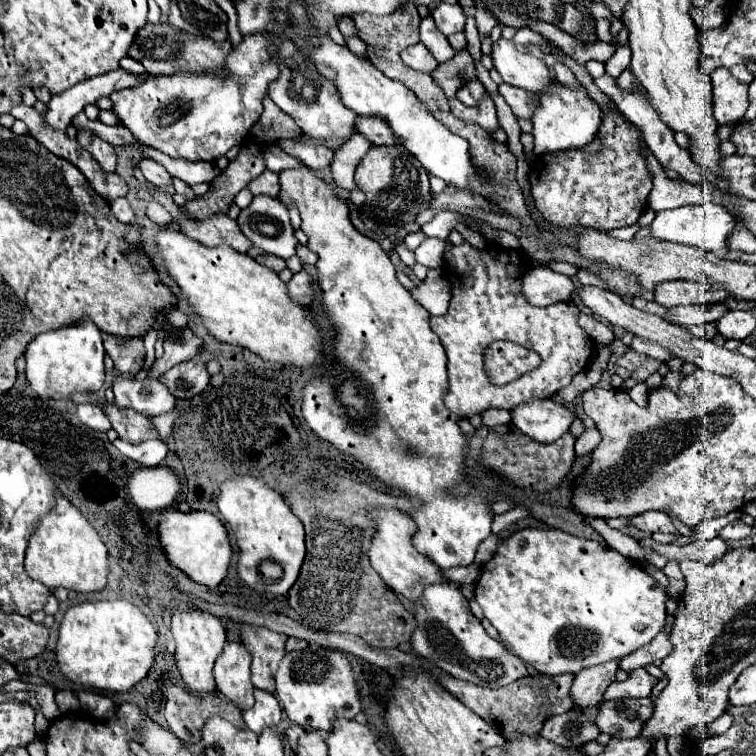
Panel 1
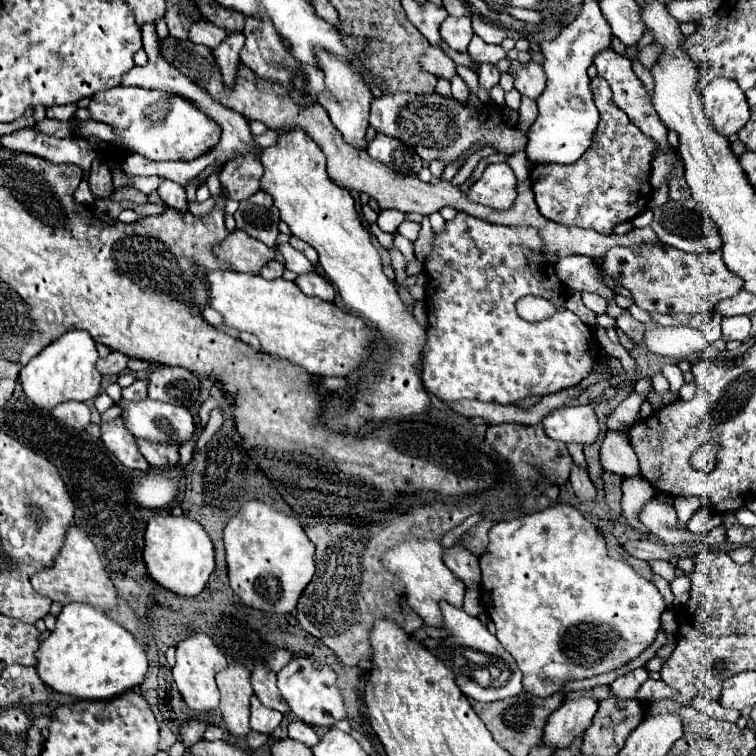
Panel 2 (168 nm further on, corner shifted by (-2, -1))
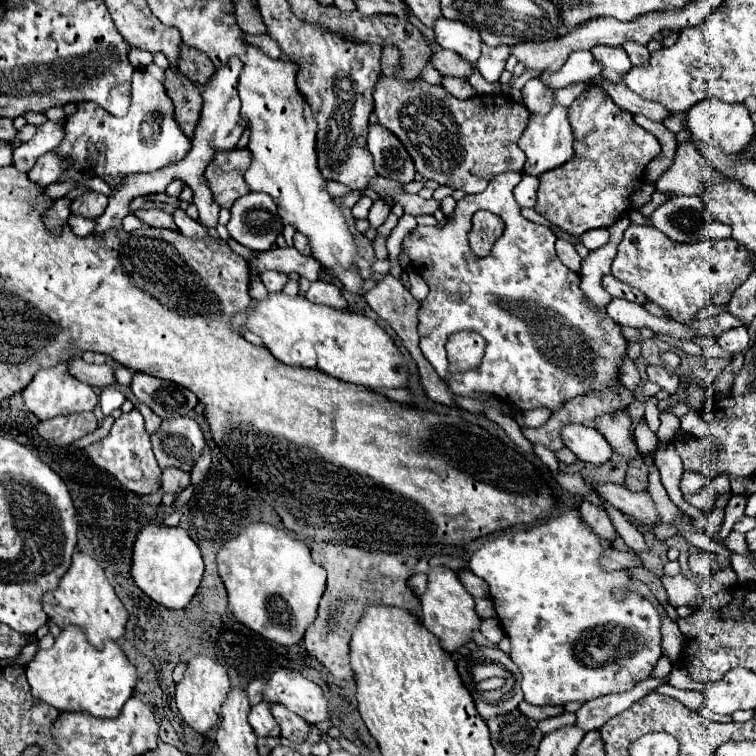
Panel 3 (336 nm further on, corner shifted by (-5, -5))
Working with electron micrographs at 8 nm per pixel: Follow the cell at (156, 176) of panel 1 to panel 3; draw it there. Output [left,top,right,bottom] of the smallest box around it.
[174,210,208,240]

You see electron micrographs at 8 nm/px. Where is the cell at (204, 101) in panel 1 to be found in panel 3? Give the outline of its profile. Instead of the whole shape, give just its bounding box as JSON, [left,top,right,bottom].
[54,70,190,184]

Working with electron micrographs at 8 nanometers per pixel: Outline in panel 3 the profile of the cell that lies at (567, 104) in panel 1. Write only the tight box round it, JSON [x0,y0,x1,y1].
[518,102,574,176]

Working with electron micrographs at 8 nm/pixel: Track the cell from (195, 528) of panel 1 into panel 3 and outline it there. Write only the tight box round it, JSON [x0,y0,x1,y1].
[130,526,204,610]

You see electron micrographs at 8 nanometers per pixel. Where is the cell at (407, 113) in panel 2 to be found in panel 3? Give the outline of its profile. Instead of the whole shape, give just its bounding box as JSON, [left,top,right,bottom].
[374,46,530,194]

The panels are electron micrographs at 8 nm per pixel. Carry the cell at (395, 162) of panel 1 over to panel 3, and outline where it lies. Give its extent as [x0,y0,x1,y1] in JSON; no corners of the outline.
[368,124,414,180]

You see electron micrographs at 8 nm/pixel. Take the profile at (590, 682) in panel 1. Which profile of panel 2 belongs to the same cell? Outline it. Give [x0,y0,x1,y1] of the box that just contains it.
[545,696,599,748]

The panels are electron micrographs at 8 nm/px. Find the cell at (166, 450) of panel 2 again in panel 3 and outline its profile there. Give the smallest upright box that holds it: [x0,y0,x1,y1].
[162,468,190,494]

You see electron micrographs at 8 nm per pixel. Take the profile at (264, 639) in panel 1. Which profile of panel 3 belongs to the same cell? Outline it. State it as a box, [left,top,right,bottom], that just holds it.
[270,704,310,742]

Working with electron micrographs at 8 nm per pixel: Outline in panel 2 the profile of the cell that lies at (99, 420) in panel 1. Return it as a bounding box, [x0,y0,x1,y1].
[53,402,91,428]

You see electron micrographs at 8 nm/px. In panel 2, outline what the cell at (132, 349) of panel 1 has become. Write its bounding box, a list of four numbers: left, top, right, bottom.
[97,350,131,376]

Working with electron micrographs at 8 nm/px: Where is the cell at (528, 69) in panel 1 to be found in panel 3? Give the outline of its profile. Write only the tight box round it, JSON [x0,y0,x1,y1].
[522,78,554,114]

